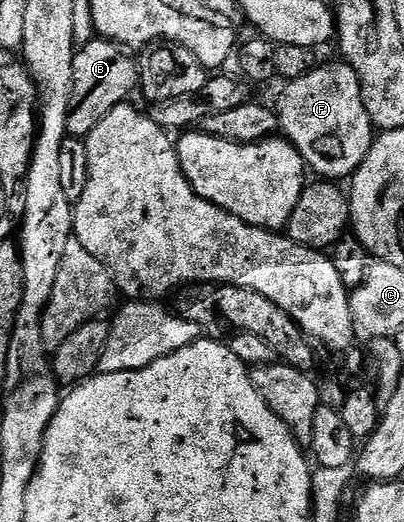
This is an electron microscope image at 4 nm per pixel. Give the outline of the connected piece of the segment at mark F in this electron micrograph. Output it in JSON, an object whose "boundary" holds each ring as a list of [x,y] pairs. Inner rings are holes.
{"boundary":[[[345,63],[337,64],[323,64],[321,67],[315,67],[308,75],[289,82],[285,86],[286,94],[282,97],[282,109],[280,108],[280,129],[285,140],[295,145],[307,166],[313,172],[315,169],[317,176],[322,179],[342,179],[338,177],[349,178],[353,175],[364,163],[368,151],[374,146],[376,136],[374,124],[364,107],[362,88],[354,68]]]}

